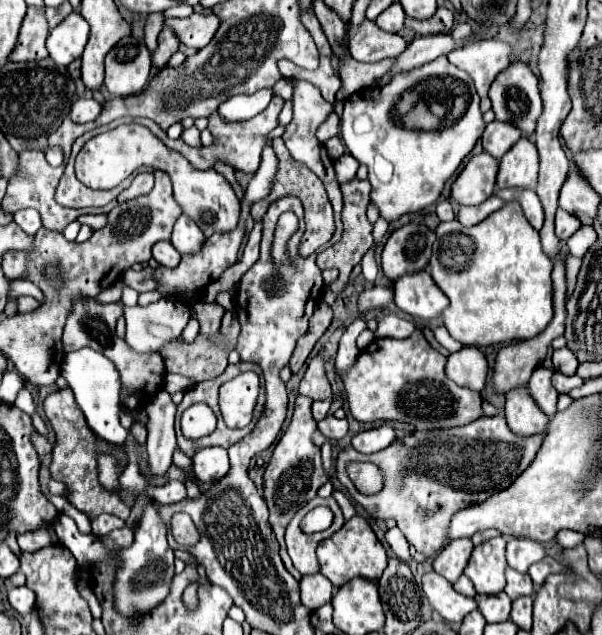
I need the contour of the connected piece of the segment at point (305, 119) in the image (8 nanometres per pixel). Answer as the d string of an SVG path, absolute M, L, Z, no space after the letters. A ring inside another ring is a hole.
M298 80L296 88L294 88L294 96L292 96L292 102L294 102L294 118L292 122L286 126L286 132L282 136L290 156L296 160L296 162L302 162L304 166L308 166L316 176L324 178L324 184L326 184L326 192L328 192L328 198L332 202L332 208L334 208L334 214L336 214L336 224L342 224L340 222L340 214L342 214L342 192L340 192L340 186L334 178L334 162L332 158L328 156L326 148L318 142L318 138L314 136L316 128L326 120L326 116L332 112L332 104L328 104L320 90L316 86L312 86L310 82L302 82Z

